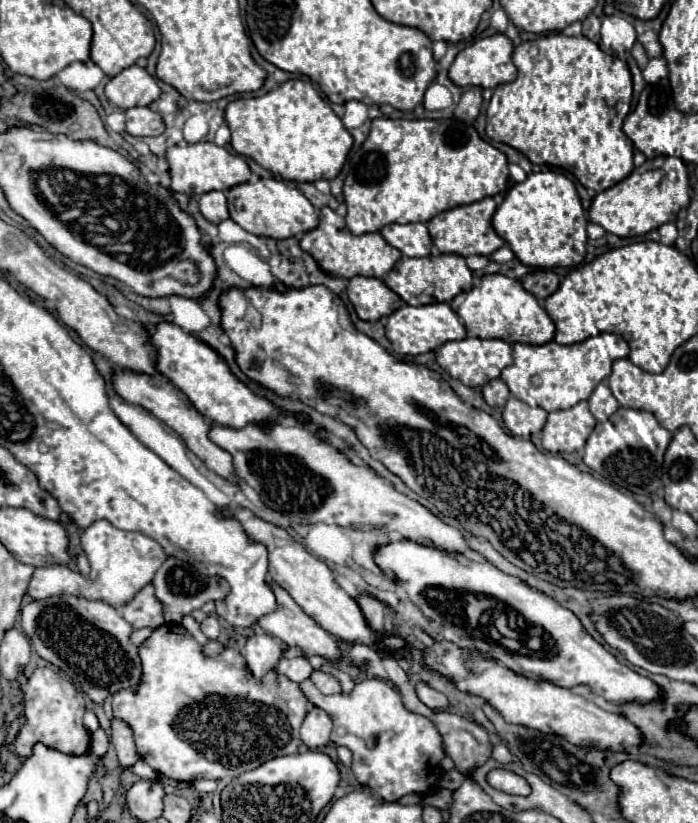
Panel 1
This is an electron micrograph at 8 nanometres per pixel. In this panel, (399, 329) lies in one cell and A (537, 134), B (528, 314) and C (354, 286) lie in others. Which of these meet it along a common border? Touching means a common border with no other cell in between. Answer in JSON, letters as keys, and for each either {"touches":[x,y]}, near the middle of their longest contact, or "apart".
{"A":"apart","B":{"touches":[458,317]},"C":{"touches":[396,310]}}

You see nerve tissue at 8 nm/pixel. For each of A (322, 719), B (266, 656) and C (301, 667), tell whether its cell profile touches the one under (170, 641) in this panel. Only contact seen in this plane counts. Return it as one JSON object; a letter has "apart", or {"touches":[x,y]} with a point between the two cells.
{"A":{"touches":[300,728]},"B":{"touches":[247,667]},"C":{"touches":[287,677]}}

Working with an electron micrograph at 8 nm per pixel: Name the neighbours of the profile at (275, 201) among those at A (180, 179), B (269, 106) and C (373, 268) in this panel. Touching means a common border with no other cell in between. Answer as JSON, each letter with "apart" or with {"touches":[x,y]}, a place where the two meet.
{"A":{"touches":[236,185]},"B":{"touches":[284,179]},"C":{"touches":[311,229]}}

